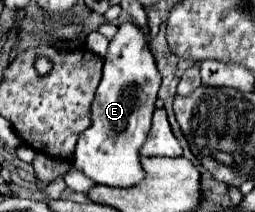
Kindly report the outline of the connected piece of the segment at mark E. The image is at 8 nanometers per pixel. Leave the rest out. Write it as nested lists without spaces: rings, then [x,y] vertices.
[[[134,23],[120,25],[104,57],[104,75],[92,103],[92,125],[80,133],[76,143],[72,167],[100,185],[134,187],[146,177],[140,165],[140,147],[152,125],[162,77],[144,37]]]

